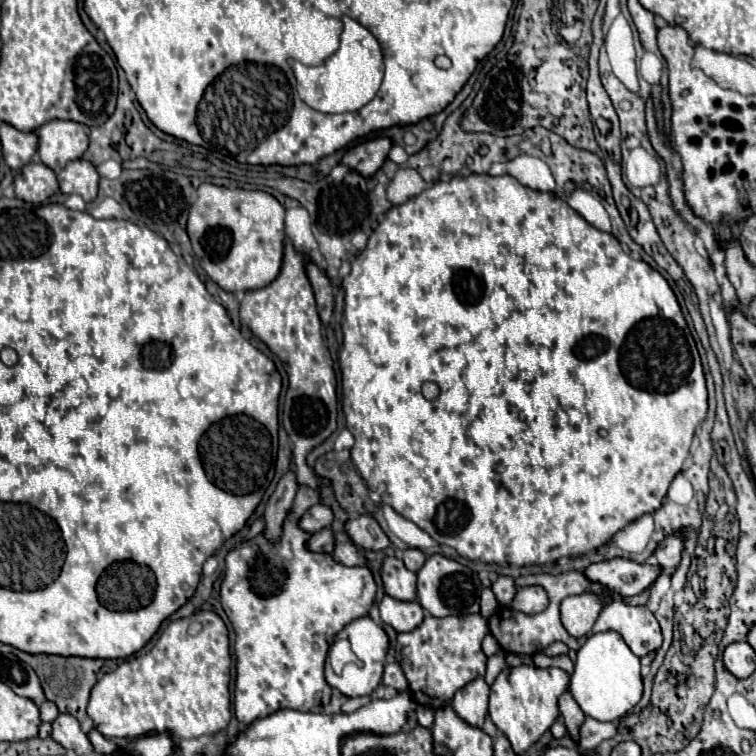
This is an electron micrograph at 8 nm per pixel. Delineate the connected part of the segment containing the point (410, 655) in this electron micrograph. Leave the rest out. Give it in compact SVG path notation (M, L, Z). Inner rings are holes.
M426 614L422 626L414 632L398 634L398 662L406 672L414 700L426 708L442 708L452 702L456 690L464 688L474 676L484 676L486 656L482 652L482 638L488 634L488 624L480 614L434 618Z

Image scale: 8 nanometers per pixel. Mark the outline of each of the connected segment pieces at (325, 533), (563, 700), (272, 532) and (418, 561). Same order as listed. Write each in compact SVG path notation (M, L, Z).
M324 528L316 534L312 534L312 538L308 540L308 548L314 550L314 552L328 552L332 554L334 552L334 544L336 544L336 536L330 528Z
M566 690L560 698L558 698L558 710L560 710L560 716L566 724L566 734L568 738L572 738L574 742L578 742L578 732L580 732L580 726L582 722L586 720L586 714L580 710L578 702L572 698L570 690Z
M290 468L278 482L274 494L270 496L268 504L266 504L266 512L264 512L264 518L266 518L266 528L264 528L264 534L268 540L276 542L280 538L280 532L282 532L282 522L288 514L288 508L292 506L294 502L294 496L296 496L296 490L298 490L298 484L296 484L296 472L294 468Z
M406 548L404 554L402 554L402 562L404 562L404 566L408 570L418 572L422 568L422 564L426 562L426 554L422 550L418 550L418 548Z

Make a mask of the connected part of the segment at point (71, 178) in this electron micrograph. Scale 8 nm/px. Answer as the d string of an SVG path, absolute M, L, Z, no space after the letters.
M84 158L66 164L66 168L58 174L60 190L64 194L78 194L84 198L84 202L96 200L98 180L100 180L98 170Z

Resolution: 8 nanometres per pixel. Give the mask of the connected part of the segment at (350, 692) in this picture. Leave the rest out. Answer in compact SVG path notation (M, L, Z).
M362 616L362 618L356 618L354 622L350 622L340 634L338 638L342 640L348 640L352 644L352 650L354 654L358 656L358 660L362 662L362 666L356 666L356 664L348 664L344 666L342 674L338 676L332 668L330 668L330 662L326 660L326 680L332 688L338 688L342 694L350 696L350 698L356 698L356 696L366 696L370 692L376 690L376 686L380 684L382 680L382 670L384 670L384 660L386 660L386 652L390 648L390 640L388 640L388 634L384 632L382 626L378 626L370 616Z

